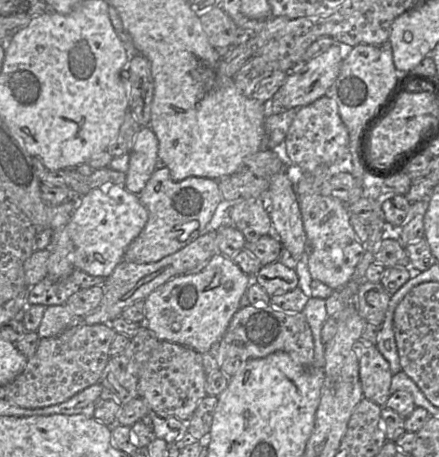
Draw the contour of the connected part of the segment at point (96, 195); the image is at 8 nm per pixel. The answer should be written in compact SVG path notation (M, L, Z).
M102 185L78 198L66 227L72 239L72 264L75 269L107 278L123 260L125 250L140 234L148 220L148 210L138 195L123 185Z

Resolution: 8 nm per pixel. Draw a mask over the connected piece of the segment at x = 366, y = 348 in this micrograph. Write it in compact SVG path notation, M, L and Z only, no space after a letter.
M362 339L358 345L358 361L363 397L385 407L391 395L390 385L393 375L389 363L376 345L365 344Z

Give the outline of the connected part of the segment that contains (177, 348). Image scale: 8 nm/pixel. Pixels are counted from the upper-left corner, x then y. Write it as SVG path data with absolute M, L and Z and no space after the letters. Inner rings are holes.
M159 341L140 370L138 394L151 413L164 419L176 417L188 421L199 402L207 395L205 385L206 373L201 353L178 343Z

